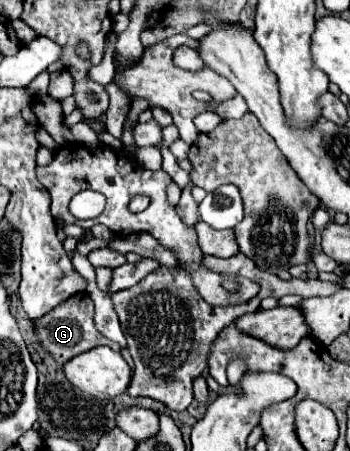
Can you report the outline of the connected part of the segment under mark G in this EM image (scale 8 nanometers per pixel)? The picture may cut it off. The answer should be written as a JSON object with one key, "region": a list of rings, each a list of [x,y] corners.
{"region":[[[86,292],[82,294],[74,294],[70,300],[62,302],[58,308],[50,310],[38,324],[36,324],[36,336],[42,344],[42,348],[46,348],[50,352],[50,356],[56,360],[56,362],[68,362],[70,358],[86,352],[86,350],[92,350],[96,346],[110,346],[114,352],[120,352],[120,346],[108,338],[104,338],[96,326],[94,326],[94,302],[90,300],[90,296]]]}

